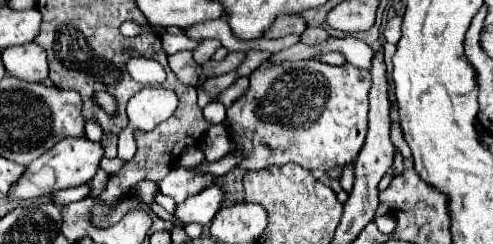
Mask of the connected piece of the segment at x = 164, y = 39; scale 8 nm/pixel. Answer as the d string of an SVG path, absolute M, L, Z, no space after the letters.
M179 33L179 35L161 35L161 43L163 43L163 49L167 55L173 55L181 49L189 49L193 51L201 41L195 41L191 37L187 37L185 33Z

